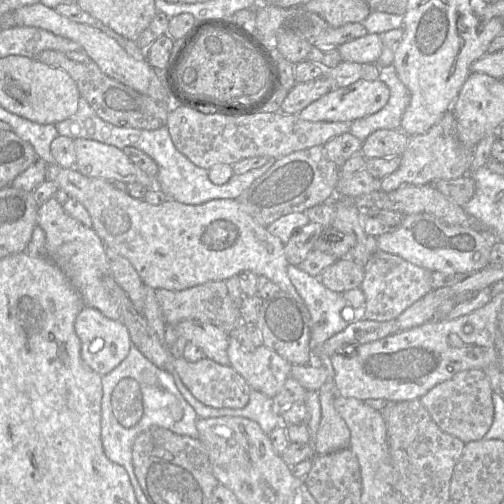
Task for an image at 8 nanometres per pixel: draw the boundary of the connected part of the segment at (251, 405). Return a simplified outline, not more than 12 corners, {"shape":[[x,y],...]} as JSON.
{"shape":[[175,368],[177,388],[200,418],[244,417],[268,435],[282,425],[274,400],[251,391],[243,408],[213,408],[200,402]]}

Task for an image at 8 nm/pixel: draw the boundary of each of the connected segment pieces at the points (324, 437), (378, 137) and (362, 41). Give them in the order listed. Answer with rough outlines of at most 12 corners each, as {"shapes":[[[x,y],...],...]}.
{"shapes":[[[329,377],[318,391],[321,421],[314,454],[349,448],[350,430],[334,407]],[[380,129],[362,143],[366,159],[401,156],[409,136]],[[380,34],[337,47],[343,62],[377,64]]]}

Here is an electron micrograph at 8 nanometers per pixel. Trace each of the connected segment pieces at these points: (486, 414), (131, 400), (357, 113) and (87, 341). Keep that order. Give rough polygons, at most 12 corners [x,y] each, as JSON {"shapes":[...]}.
{"shapes":[[[465,370],[419,400],[465,444],[494,420],[483,370]],[[124,378],[115,386],[113,413],[124,427],[143,415],[139,383]],[[359,79],[332,89],[296,115],[354,122],[387,104],[389,87]],[[85,306],[74,328],[83,362],[101,376],[129,354],[121,320]]]}

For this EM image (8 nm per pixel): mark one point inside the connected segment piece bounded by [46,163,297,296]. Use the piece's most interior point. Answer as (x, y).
(173, 245)

